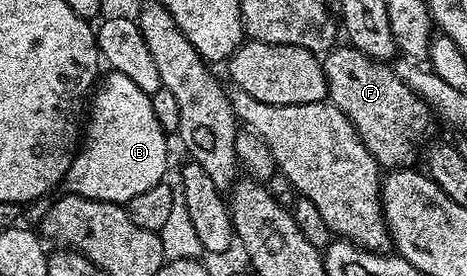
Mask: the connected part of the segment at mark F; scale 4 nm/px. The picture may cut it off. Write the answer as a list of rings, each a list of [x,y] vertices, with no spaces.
[[[333,47],[323,54],[322,64],[328,80],[328,101],[337,105],[362,139],[364,146],[385,170],[412,167],[416,156],[425,148],[424,140],[432,129],[434,114],[392,70],[391,64],[376,61],[351,47]]]

